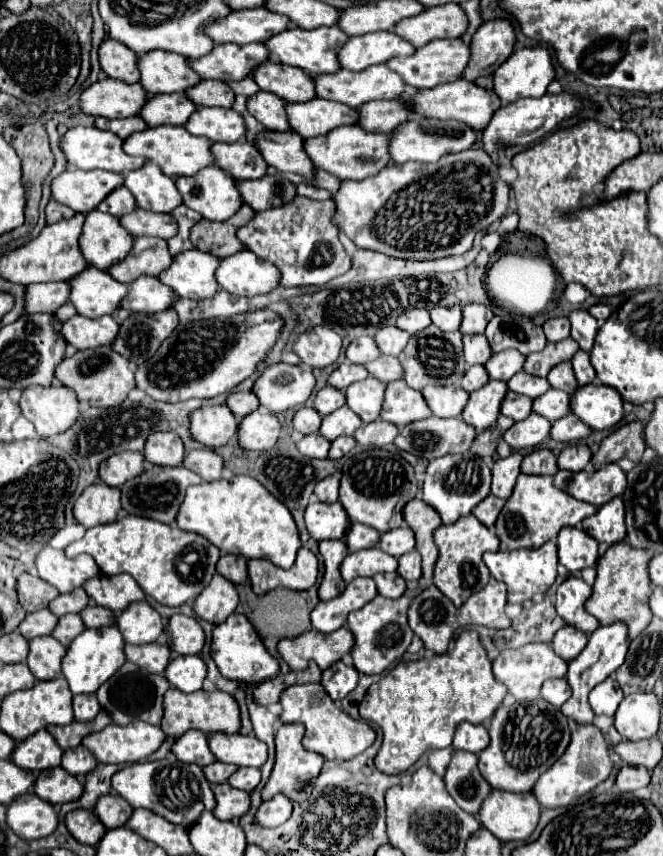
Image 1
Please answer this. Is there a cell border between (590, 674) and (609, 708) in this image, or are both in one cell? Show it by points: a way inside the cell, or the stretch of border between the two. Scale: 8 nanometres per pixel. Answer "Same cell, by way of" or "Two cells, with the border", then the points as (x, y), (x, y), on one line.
Two cells, with the border (595, 715), (590, 706), (590, 692), (600, 682), (604, 682), (604, 680), (610, 677)

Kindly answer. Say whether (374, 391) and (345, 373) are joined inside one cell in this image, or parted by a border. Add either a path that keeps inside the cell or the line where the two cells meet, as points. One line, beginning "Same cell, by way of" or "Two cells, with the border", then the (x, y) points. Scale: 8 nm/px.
Two cells, with the border (345, 391), (346, 388), (350, 387), (350, 384), (353, 384), (357, 381), (365, 380), (366, 378), (368, 378), (369, 375)

